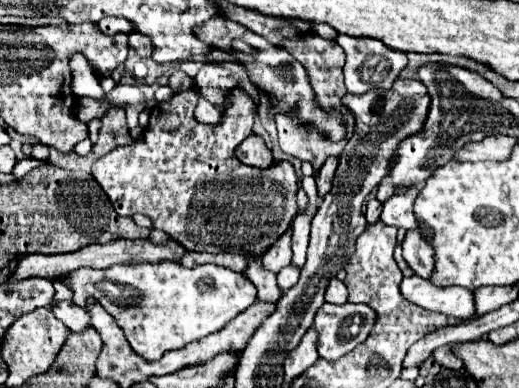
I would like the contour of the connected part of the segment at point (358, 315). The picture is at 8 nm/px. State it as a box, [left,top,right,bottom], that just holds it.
[314,304,374,360]

